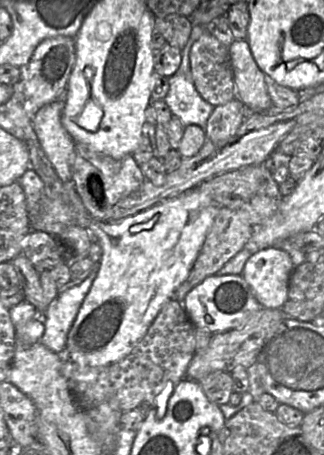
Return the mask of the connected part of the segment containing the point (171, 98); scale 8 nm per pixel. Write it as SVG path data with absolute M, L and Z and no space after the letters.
M211 22L206 26L193 25L191 35L185 47L182 49L181 63L178 70L169 77L169 91L164 98L165 103L169 106L173 116L178 117L185 126L188 125L197 125L202 129L205 129L207 121L214 110L214 106L206 102L198 93L194 86L192 79L189 54L190 50L195 43L195 41L205 32L210 32L221 44L226 48L235 41L234 37L230 34L223 33L218 30L214 23Z

